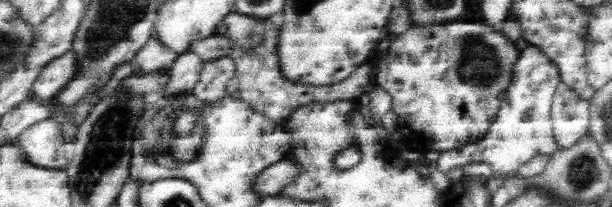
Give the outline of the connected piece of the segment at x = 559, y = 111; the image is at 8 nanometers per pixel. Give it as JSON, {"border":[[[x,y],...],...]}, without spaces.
{"border":[[[558,79],[551,102],[551,121],[556,143],[562,149],[570,148],[588,135],[590,127],[589,100],[578,96],[566,82]]]}

